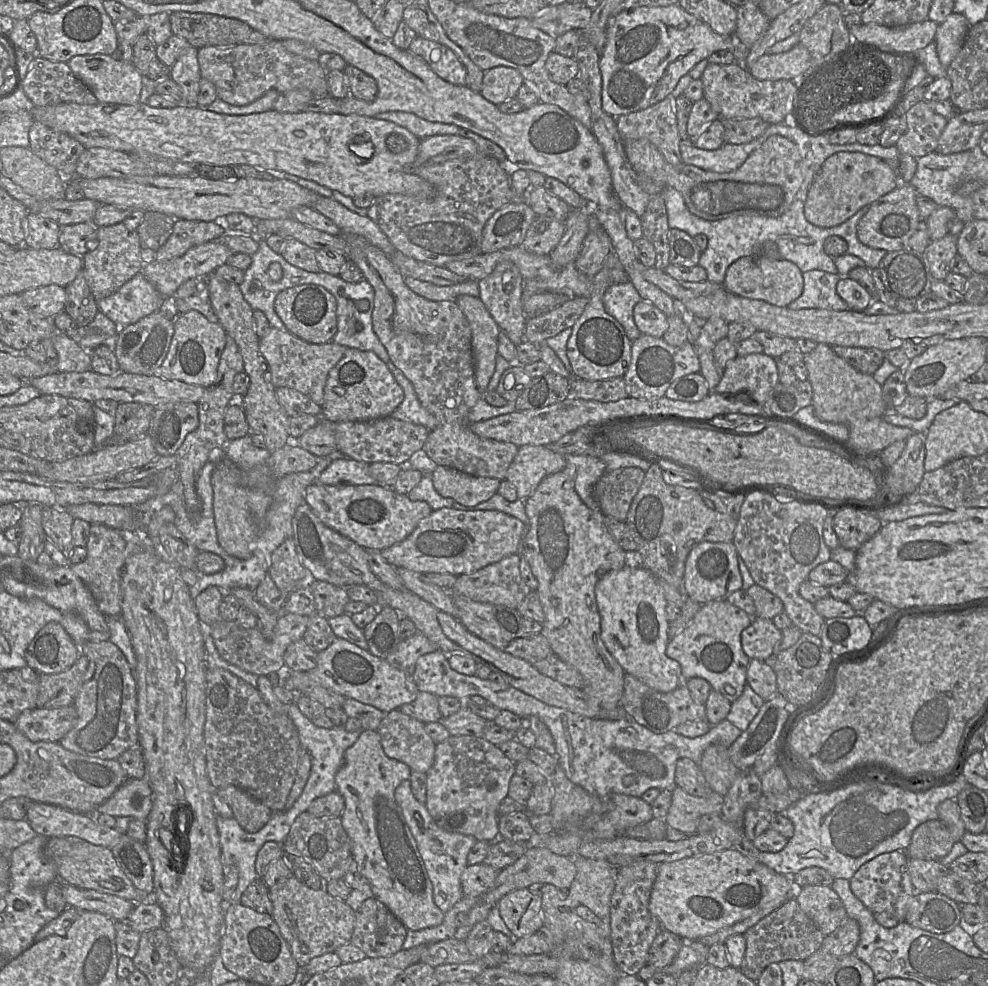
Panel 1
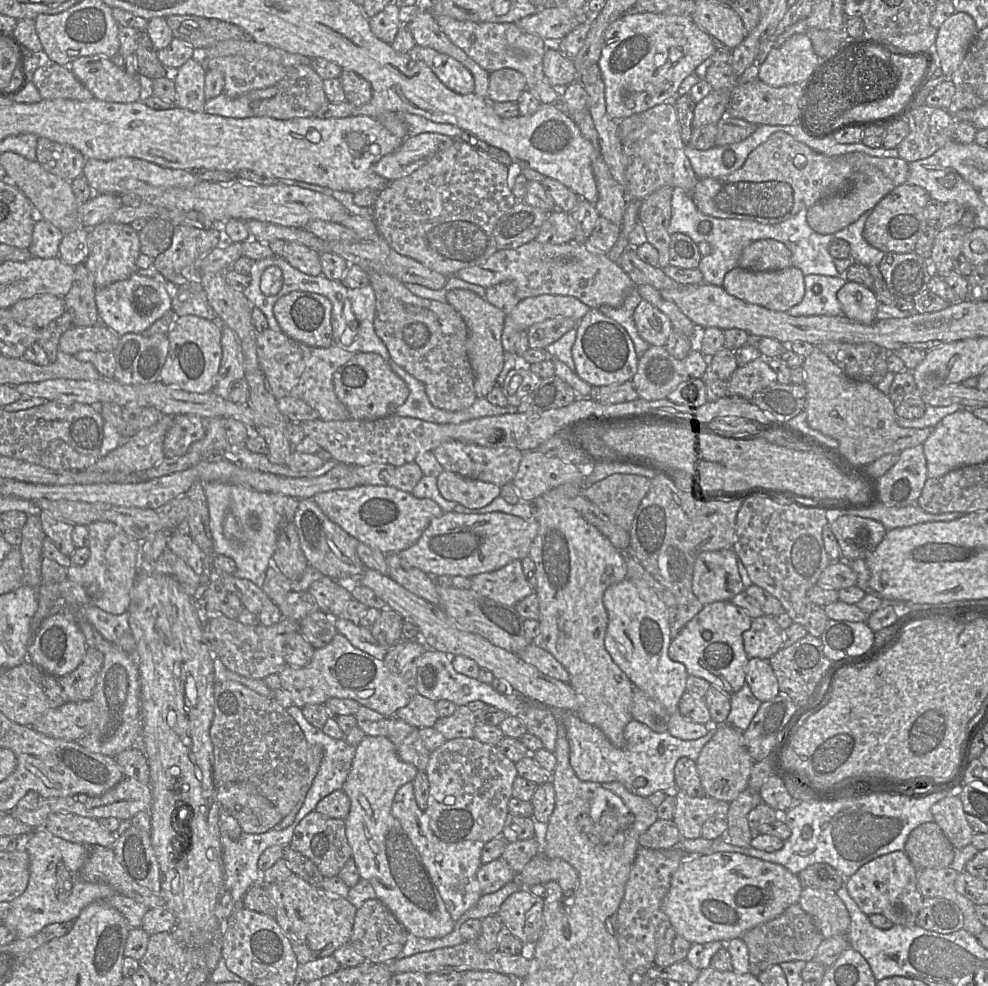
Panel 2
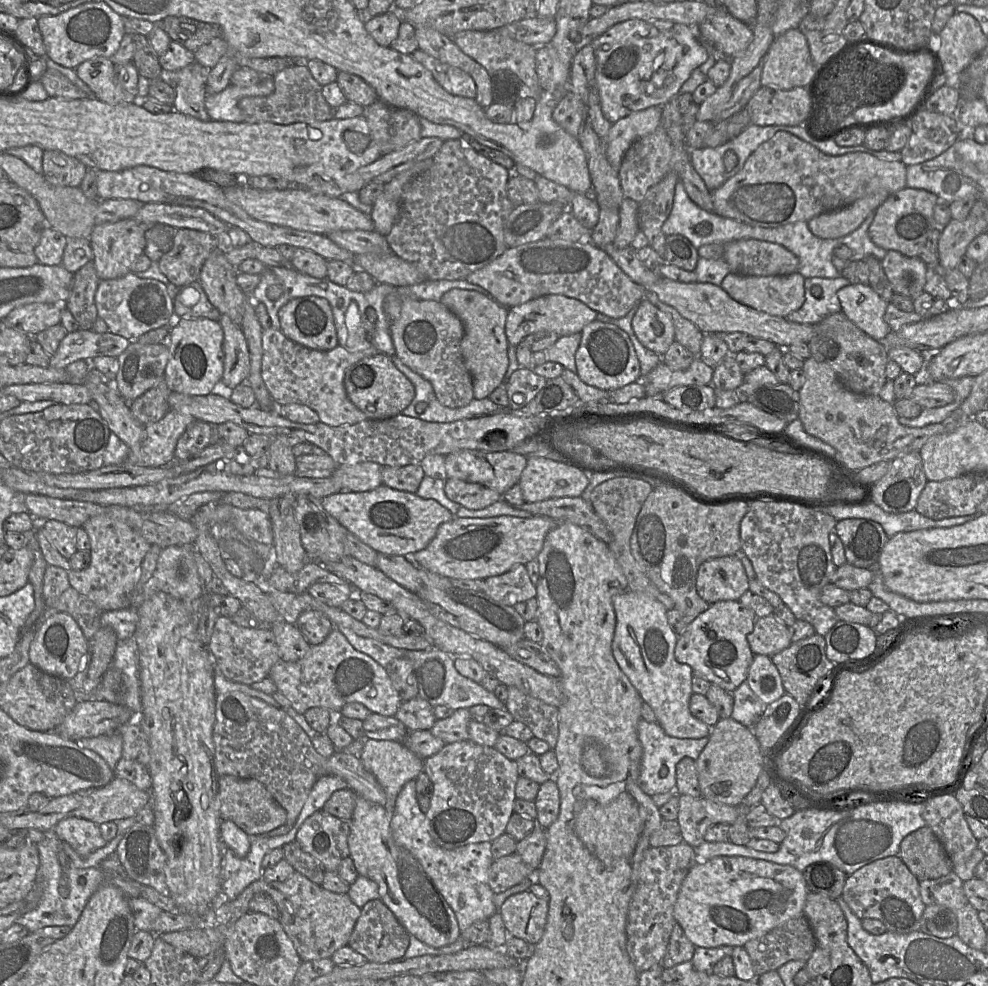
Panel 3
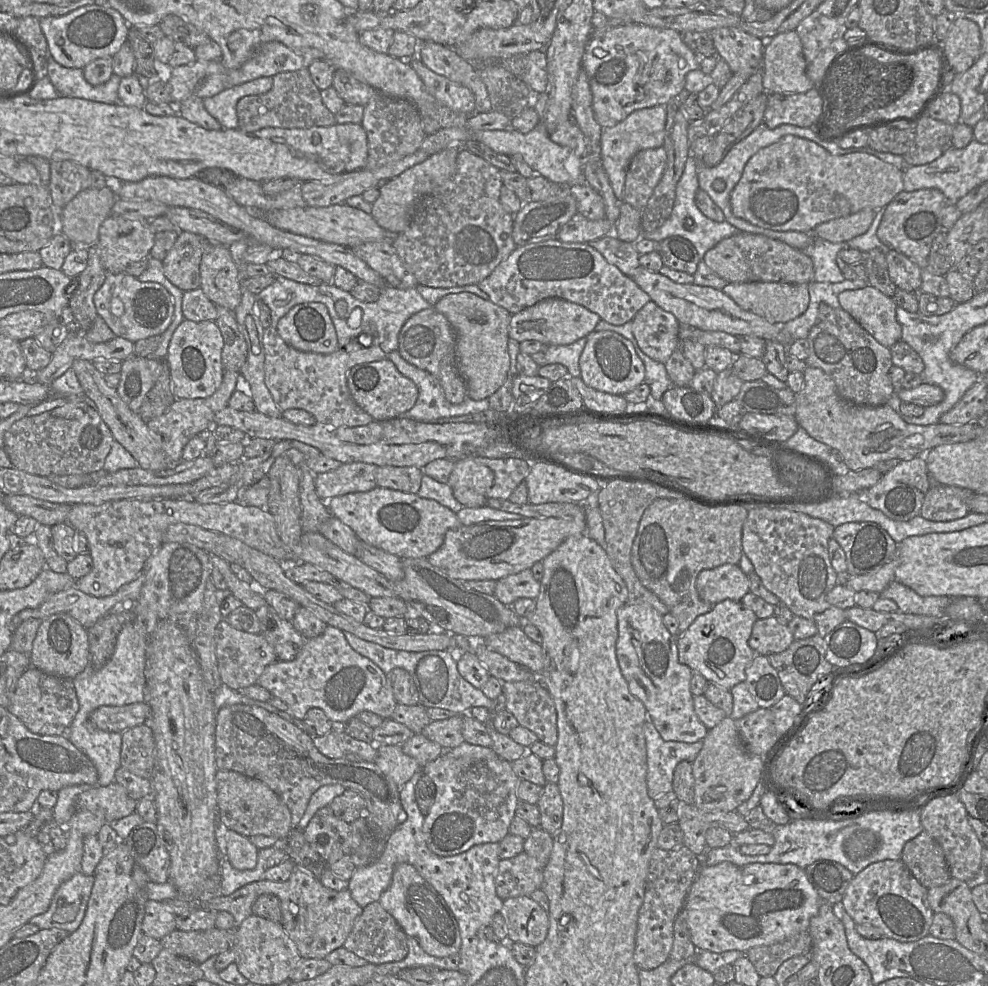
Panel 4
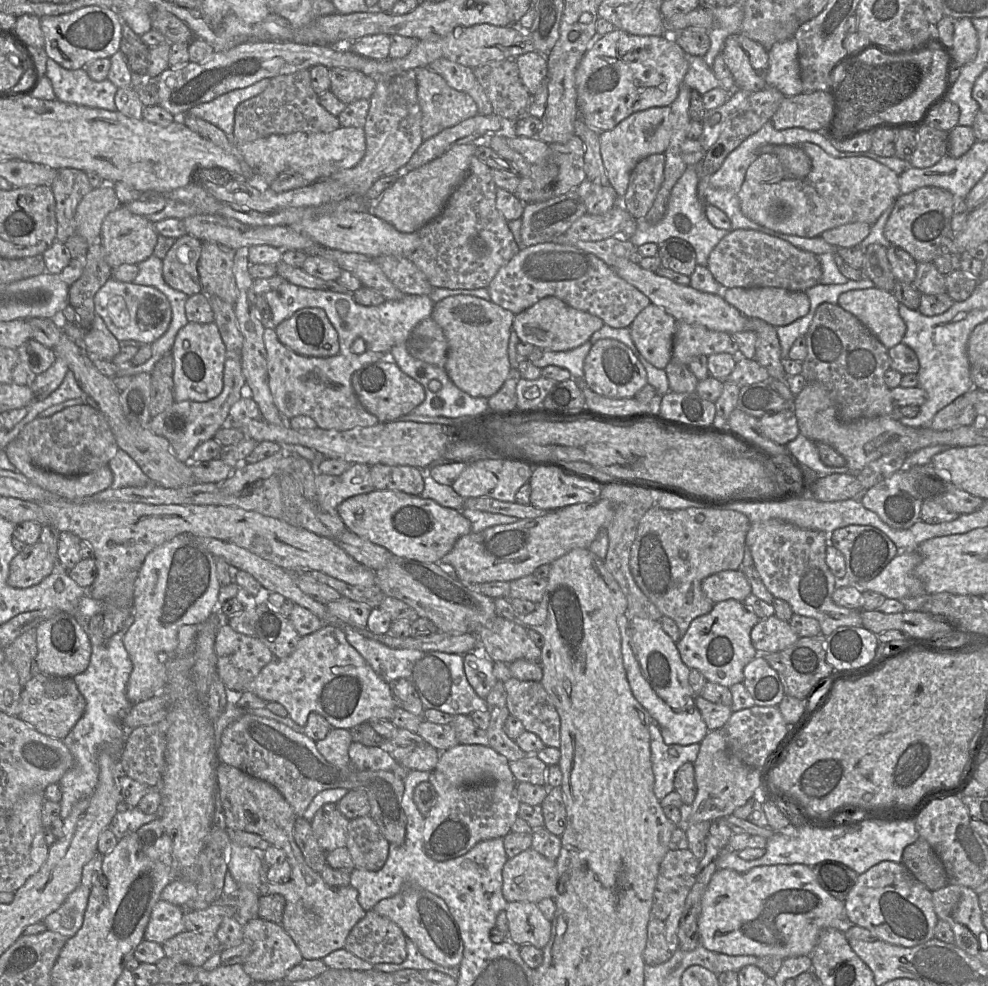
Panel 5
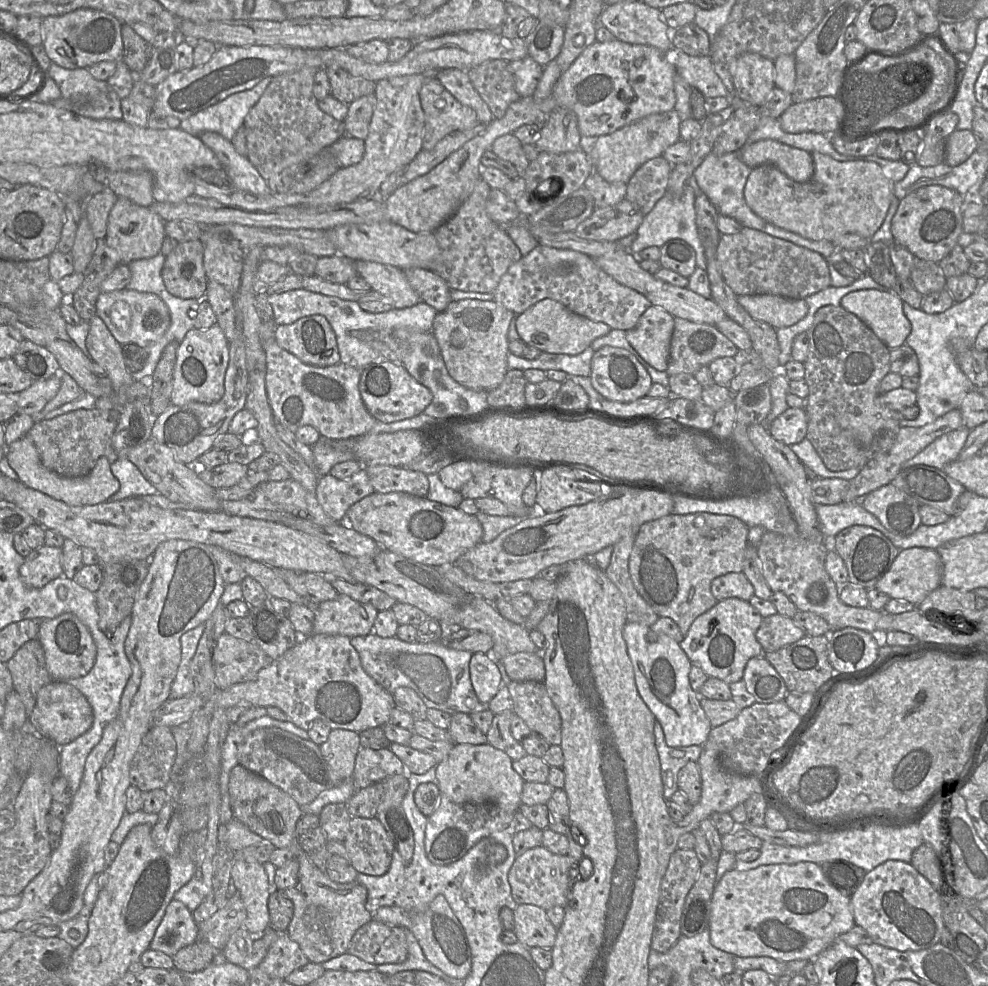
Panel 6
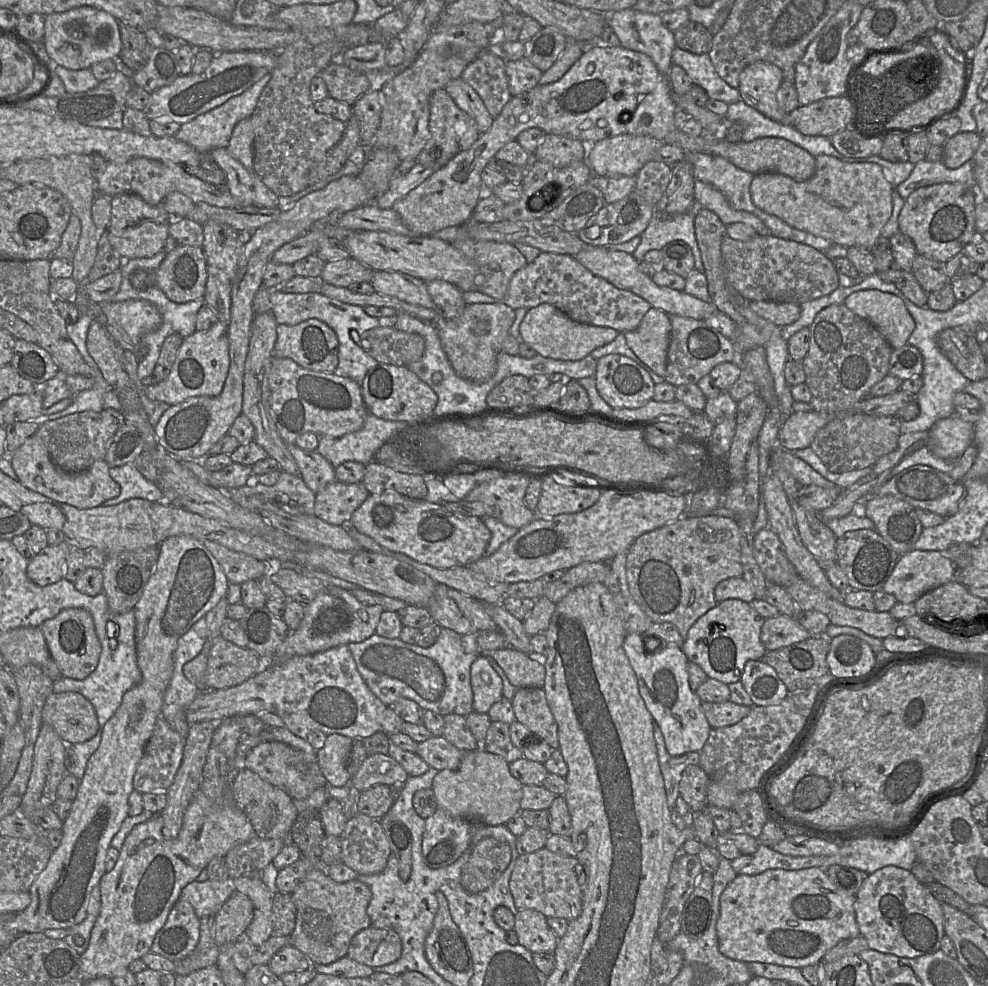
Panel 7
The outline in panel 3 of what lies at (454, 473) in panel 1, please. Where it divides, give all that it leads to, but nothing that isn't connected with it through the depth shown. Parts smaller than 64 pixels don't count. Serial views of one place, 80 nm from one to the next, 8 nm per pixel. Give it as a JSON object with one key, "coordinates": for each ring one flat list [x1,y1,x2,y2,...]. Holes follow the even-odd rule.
{"coordinates":[[446,479,444,490,451,501,470,510,484,509,502,498,494,489,458,479]]}

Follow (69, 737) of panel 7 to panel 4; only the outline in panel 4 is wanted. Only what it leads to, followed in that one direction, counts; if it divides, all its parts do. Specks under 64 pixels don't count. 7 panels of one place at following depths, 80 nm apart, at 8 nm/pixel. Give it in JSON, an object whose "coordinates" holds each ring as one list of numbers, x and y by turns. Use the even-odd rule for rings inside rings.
{"coordinates":[[29,666,18,679,7,710,33,733,65,735,79,710,79,702,71,679,49,675]]}

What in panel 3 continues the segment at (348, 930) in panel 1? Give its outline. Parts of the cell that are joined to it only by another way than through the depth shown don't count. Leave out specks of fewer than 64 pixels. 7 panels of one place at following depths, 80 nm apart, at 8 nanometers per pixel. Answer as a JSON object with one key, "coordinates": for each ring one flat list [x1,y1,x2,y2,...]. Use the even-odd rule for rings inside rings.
{"coordinates":[[294,871,283,882,260,879,247,886,236,899,230,901,232,917,229,922,236,923,245,913,250,912,249,902,257,893,267,893,275,901,280,914,279,921,303,962,331,958,336,950,348,945,353,928,361,914,361,908,352,902,348,894,337,894,328,891,299,872]]}

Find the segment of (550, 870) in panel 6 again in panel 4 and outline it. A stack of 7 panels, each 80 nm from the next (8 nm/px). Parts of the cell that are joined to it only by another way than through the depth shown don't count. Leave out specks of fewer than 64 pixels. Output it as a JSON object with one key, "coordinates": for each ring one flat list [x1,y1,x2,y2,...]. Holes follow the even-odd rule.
{"coordinates":[[525,852,515,857,501,859,495,878,498,897,506,900,512,897,529,896,541,888,543,867]]}

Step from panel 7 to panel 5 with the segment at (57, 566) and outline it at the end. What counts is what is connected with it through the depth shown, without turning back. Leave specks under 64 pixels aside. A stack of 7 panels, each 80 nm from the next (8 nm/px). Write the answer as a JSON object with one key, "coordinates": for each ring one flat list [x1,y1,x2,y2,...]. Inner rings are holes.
{"coordinates":[[46,544,27,545,11,560,7,584,14,588,29,588,49,576,55,566,55,556]]}

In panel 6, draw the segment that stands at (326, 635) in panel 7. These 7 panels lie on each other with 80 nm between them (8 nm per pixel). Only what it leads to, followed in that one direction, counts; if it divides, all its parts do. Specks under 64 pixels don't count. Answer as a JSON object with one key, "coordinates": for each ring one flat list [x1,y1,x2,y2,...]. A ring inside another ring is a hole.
{"coordinates":[[338,595,336,599,314,607,312,634,344,635,349,638,365,636,372,633,377,614,378,610,371,604,360,603,347,595]]}

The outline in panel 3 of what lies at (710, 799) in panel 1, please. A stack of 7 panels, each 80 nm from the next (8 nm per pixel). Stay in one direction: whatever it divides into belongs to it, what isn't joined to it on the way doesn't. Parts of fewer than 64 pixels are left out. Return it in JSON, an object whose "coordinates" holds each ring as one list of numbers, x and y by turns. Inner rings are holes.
{"coordinates":[[679,795,676,821,683,841,692,847,703,843,706,830,713,824,732,824,737,818,737,807,700,797]]}

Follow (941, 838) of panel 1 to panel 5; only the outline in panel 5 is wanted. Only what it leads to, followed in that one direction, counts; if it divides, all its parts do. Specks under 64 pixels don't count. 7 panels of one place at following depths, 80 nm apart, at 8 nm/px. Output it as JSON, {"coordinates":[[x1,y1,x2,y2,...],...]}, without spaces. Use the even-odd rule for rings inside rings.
{"coordinates":[[922,837,904,848,902,863,930,891,935,891,948,884,944,866,931,847]]}

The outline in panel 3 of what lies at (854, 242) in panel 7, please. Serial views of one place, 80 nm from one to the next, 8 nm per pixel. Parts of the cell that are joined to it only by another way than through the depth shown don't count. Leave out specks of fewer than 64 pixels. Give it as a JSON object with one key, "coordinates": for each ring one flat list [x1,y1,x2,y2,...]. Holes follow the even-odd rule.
{"coordinates":[[784,131,775,133,769,140,760,144,757,149,747,158,743,168,734,176,726,180,720,187,711,192,714,210,719,216,738,220,740,222,758,227,779,227,797,221,808,222,815,216,833,210,841,209,855,202,856,200,873,195,879,192,887,192,889,195,906,187,906,169,907,166,902,161,885,161,864,152,847,153,840,156,831,156,821,152,811,144,800,138]]}

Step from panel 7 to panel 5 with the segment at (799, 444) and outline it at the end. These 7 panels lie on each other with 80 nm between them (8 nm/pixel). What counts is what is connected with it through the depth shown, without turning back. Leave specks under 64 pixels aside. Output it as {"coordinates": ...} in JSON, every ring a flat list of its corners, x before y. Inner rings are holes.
{"coordinates":[[793,409,765,414,758,421,761,432,779,445,786,445,800,433]]}

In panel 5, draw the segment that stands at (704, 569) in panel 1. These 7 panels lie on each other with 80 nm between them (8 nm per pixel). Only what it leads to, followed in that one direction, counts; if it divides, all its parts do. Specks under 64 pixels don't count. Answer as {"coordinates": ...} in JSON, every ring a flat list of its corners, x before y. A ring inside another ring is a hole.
{"coordinates":[[739,569,723,570,707,576,701,582,701,589,714,603,728,599,743,602,752,593,748,578]]}

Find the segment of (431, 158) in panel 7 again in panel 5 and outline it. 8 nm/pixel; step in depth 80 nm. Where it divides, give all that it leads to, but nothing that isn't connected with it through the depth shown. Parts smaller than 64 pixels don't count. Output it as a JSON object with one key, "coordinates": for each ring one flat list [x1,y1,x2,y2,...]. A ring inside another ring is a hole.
{"coordinates":[[429,68,413,70,417,82,418,103,422,111,422,138,427,140,446,128,471,118,478,114,475,101,466,93,450,87,447,82]]}

